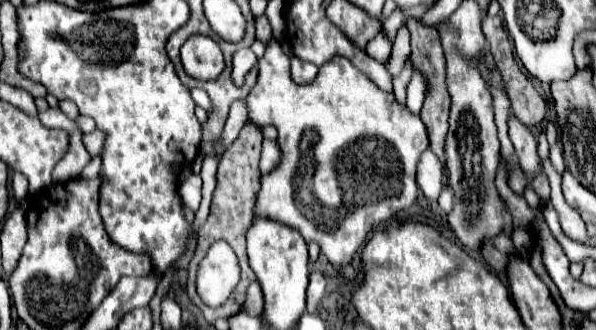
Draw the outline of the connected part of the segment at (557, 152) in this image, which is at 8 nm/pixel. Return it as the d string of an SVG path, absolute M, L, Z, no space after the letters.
M559 142L551 146L549 158L551 158L551 162L553 162L555 170L557 170L557 172L563 172L563 168L565 168L565 162L563 162L563 148L561 148L561 144L559 144Z

